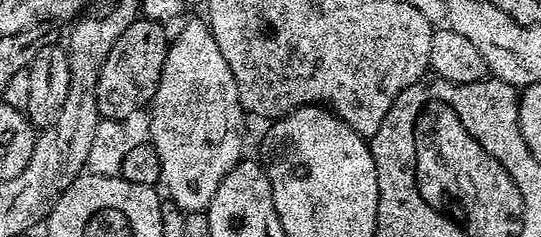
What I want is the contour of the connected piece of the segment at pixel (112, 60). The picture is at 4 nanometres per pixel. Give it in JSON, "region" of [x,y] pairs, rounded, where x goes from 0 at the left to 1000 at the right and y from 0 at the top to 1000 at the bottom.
{"region":[[[251,89],[216,156],[209,207],[201,207],[201,232],[183,295],[183,321],[172,371],[172,414],[176,422],[176,464],[181,498],[190,511],[220,511],[213,502],[235,502],[248,468],[257,468],[274,447],[285,422],[287,380],[298,342],[298,308],[305,274],[309,203],[312,194],[312,148],[301,135],[303,118],[294,105],[266,105]]]}

